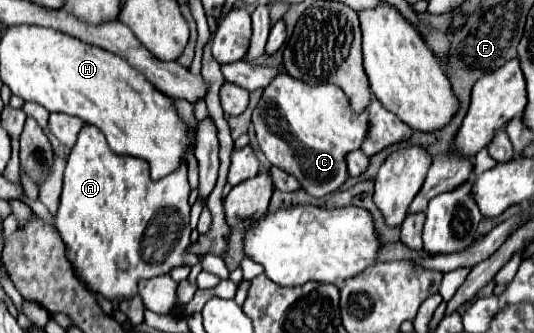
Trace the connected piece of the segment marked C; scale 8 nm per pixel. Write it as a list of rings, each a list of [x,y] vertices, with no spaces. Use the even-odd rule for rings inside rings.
[[[286,72],[264,90],[260,104],[252,112],[252,124],[270,164],[296,176],[300,186],[314,198],[336,192],[348,180],[346,156],[362,146],[370,128],[368,108],[356,114],[342,88],[322,84],[320,90],[314,90]]]

